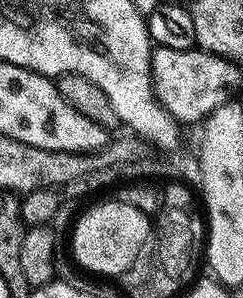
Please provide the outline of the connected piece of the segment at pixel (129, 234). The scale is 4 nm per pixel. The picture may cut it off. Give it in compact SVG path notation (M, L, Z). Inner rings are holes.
M106 197L103 203L94 203L74 223L74 236L70 239L70 247L74 250L74 259L86 271L105 277L109 272L122 271L134 257L138 244L151 238L151 216L140 213L132 205L124 205L124 201L116 201Z

